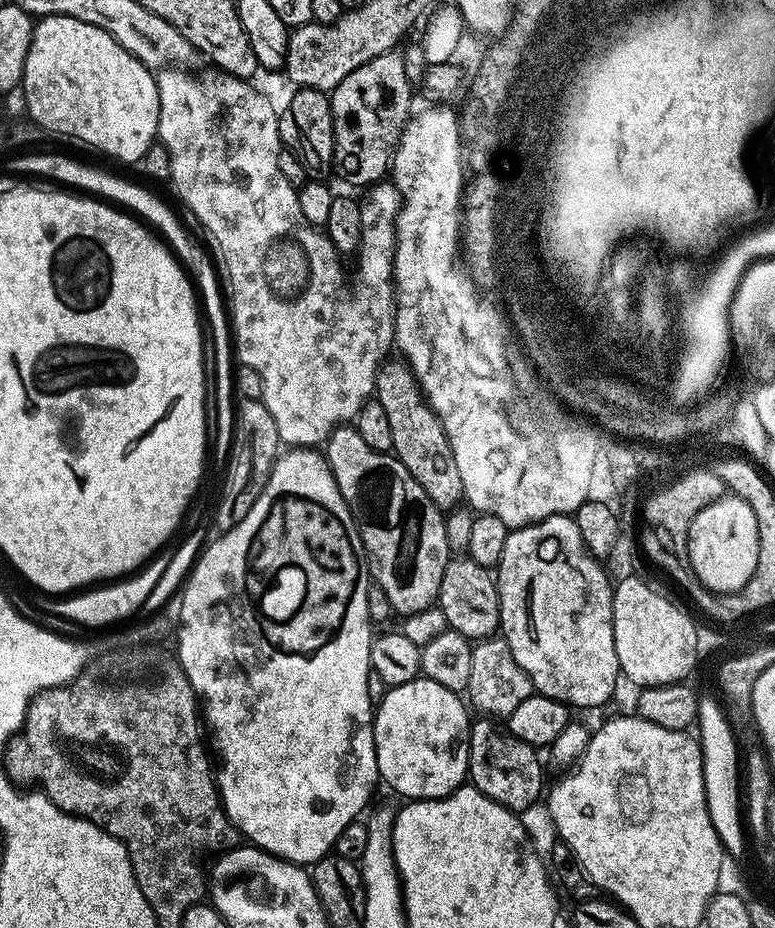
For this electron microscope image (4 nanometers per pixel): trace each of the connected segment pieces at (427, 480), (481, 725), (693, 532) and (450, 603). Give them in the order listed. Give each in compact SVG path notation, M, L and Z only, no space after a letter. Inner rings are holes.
M385 359L376 370L374 398L386 410L390 422L392 452L400 460L411 477L424 490L432 502L441 510L450 510L459 505L465 497L462 474L455 458L455 452L446 438L446 430L436 416L436 411L424 399L424 392L416 376L403 359Z
M476 719L471 721L468 733L468 776L471 787L506 806L511 812L524 814L539 796L541 799L546 788L544 768L540 765L541 753L514 738L503 727L496 728L495 719Z
M725 494L721 500L709 499L696 513L688 528L688 553L694 574L711 592L738 592L750 582L758 566L759 538L758 522L754 511L741 497Z
M470 558L449 559L442 574L438 606L442 614L446 614L449 629L462 634L470 642L497 635L500 626L500 591L496 589L493 573Z

